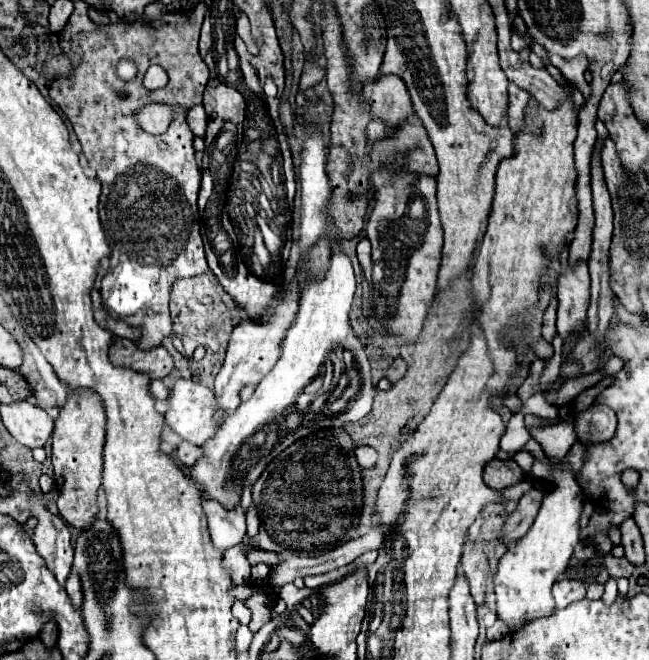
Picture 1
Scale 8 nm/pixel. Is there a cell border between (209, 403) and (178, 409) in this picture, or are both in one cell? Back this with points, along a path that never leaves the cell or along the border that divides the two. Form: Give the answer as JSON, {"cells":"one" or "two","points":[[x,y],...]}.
{"cells":"one","points":[[193,406]]}

